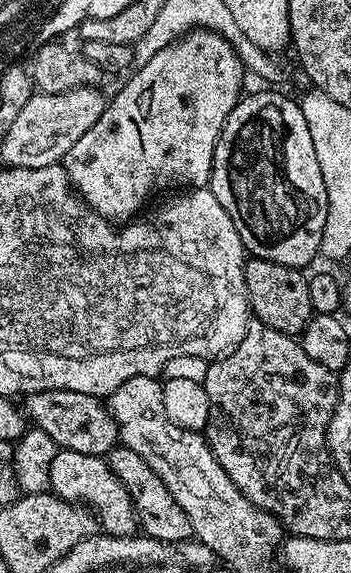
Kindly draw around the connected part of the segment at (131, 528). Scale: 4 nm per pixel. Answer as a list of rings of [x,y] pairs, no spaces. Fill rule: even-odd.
[[[59,450],[49,466],[48,485],[50,491],[69,501],[70,504],[86,506],[95,514],[98,527],[109,536],[134,536],[137,532],[135,502],[129,490],[119,481],[119,475],[111,469],[102,456],[77,454]]]

